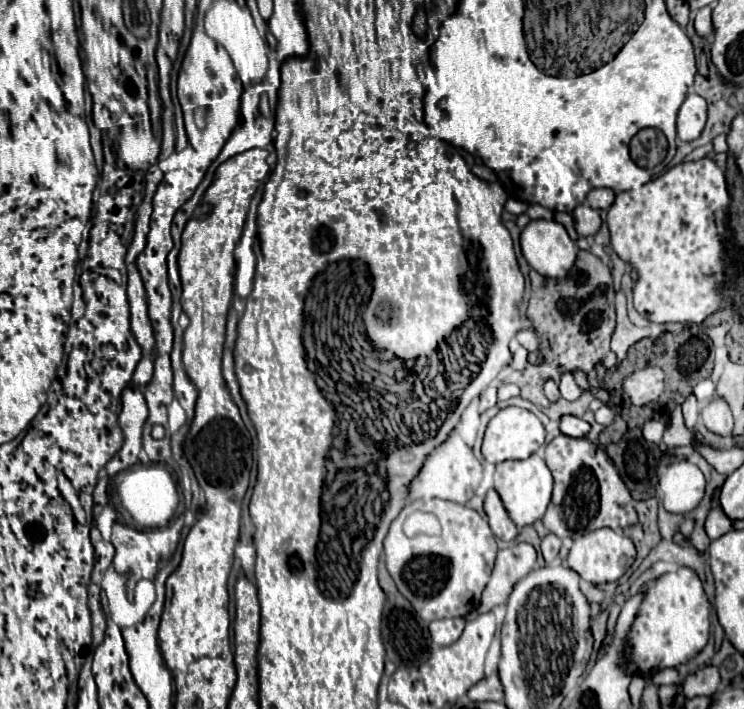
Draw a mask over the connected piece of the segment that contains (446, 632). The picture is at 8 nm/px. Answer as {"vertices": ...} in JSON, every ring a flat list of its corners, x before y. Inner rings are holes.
{"vertices":[[443,618,443,620,433,620,429,624,429,634,435,644,439,646,449,646,453,644,461,632,463,632,465,620,463,618]]}

